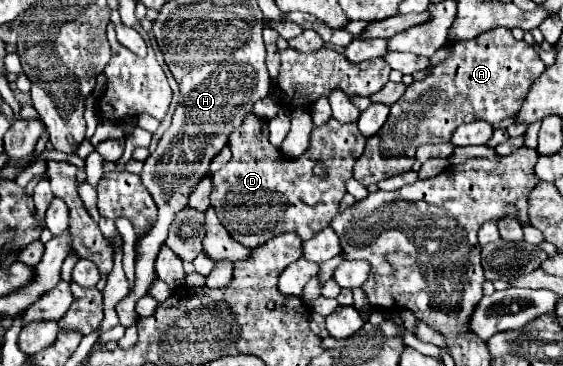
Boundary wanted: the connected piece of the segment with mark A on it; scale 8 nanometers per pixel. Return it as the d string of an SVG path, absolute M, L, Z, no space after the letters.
M494 28L482 32L474 40L454 44L454 52L420 82L406 86L404 96L390 106L390 116L378 132L366 142L360 162L354 166L354 178L364 186L376 184L394 174L406 172L414 164L416 148L422 144L448 142L454 130L472 120L486 120L496 124L508 116L518 114L522 100L532 82L544 70L538 52L524 40L516 40L510 30Z

